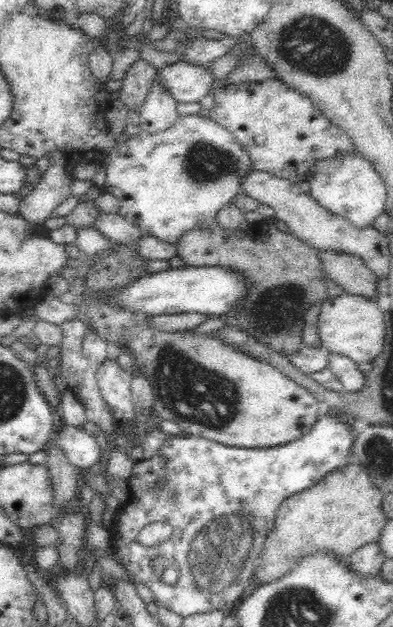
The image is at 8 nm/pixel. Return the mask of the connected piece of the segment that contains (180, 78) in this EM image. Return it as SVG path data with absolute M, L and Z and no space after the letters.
M184 61L167 64L157 70L158 85L162 85L177 103L199 102L212 88L212 72Z

